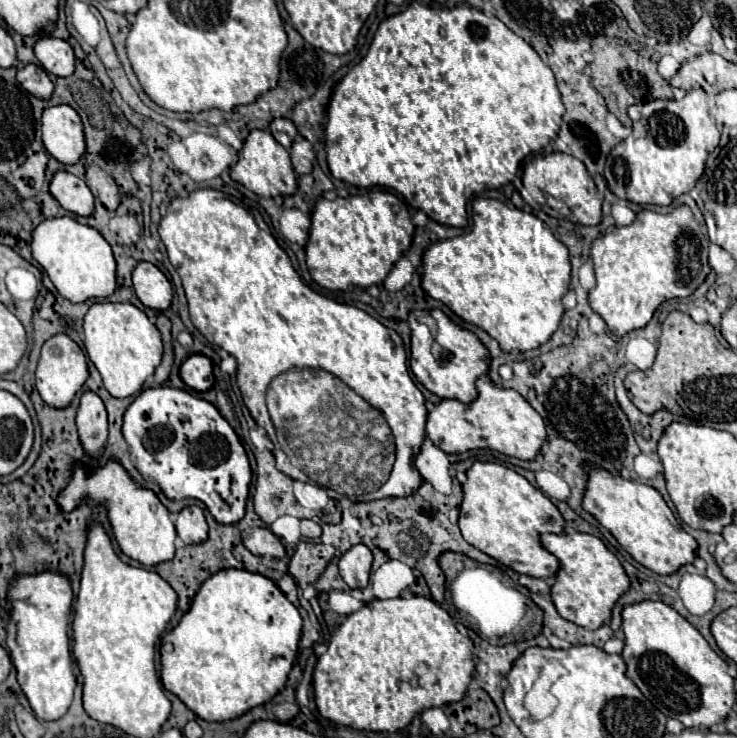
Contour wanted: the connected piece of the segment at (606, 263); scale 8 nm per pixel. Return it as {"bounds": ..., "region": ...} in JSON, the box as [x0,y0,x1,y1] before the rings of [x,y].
{"bounds":[588,206,710,336],"region":[[[678,206],[676,210],[668,212],[668,214],[658,214],[658,212],[652,212],[652,210],[642,210],[636,214],[636,220],[630,224],[630,226],[624,226],[624,228],[614,228],[612,232],[600,236],[594,240],[592,244],[592,262],[594,262],[594,270],[596,270],[596,286],[590,290],[588,298],[590,298],[590,306],[594,312],[598,312],[604,322],[608,324],[608,330],[614,334],[614,336],[626,336],[628,332],[632,330],[638,330],[638,328],[644,328],[650,320],[652,320],[652,314],[654,310],[664,302],[664,300],[670,300],[670,298],[676,298],[676,296],[690,296],[692,292],[696,292],[696,288],[706,280],[706,276],[710,274],[710,266],[708,266],[708,236],[702,234],[700,230],[700,224],[694,220],[692,216],[692,210],[688,206]]]}

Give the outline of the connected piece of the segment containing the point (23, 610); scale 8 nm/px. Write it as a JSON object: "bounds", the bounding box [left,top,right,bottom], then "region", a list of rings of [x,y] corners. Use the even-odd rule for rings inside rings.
{"bounds":[6,570,76,720],"region":[[[44,570],[40,574],[18,574],[14,578],[14,582],[10,584],[10,590],[8,590],[8,602],[12,606],[10,610],[10,622],[8,622],[8,636],[6,636],[6,646],[8,646],[8,652],[10,652],[10,658],[12,658],[12,664],[16,668],[16,678],[18,678],[18,684],[20,688],[24,690],[34,714],[38,720],[58,720],[60,716],[66,714],[66,710],[70,708],[72,704],[72,694],[74,694],[74,688],[76,688],[76,676],[74,676],[74,670],[72,670],[72,654],[70,654],[70,638],[68,638],[68,614],[70,614],[70,606],[72,606],[72,586],[70,586],[70,580],[66,574],[60,574],[60,572],[50,572],[50,570]]]}

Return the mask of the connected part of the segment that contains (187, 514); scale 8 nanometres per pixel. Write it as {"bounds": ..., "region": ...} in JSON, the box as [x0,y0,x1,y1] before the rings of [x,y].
{"bounds":[176,506,208,544],"region":[[[186,506],[176,516],[176,532],[182,542],[198,544],[208,536],[208,524],[204,512],[198,506]]]}

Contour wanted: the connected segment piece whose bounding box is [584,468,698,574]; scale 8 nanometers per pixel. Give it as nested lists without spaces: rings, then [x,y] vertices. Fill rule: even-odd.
[[[594,468],[594,472],[590,472],[584,508],[614,534],[620,546],[636,562],[656,574],[674,574],[682,566],[692,564],[696,560],[698,542],[682,530],[660,492],[648,484],[622,480],[618,476],[602,472],[600,468]]]

